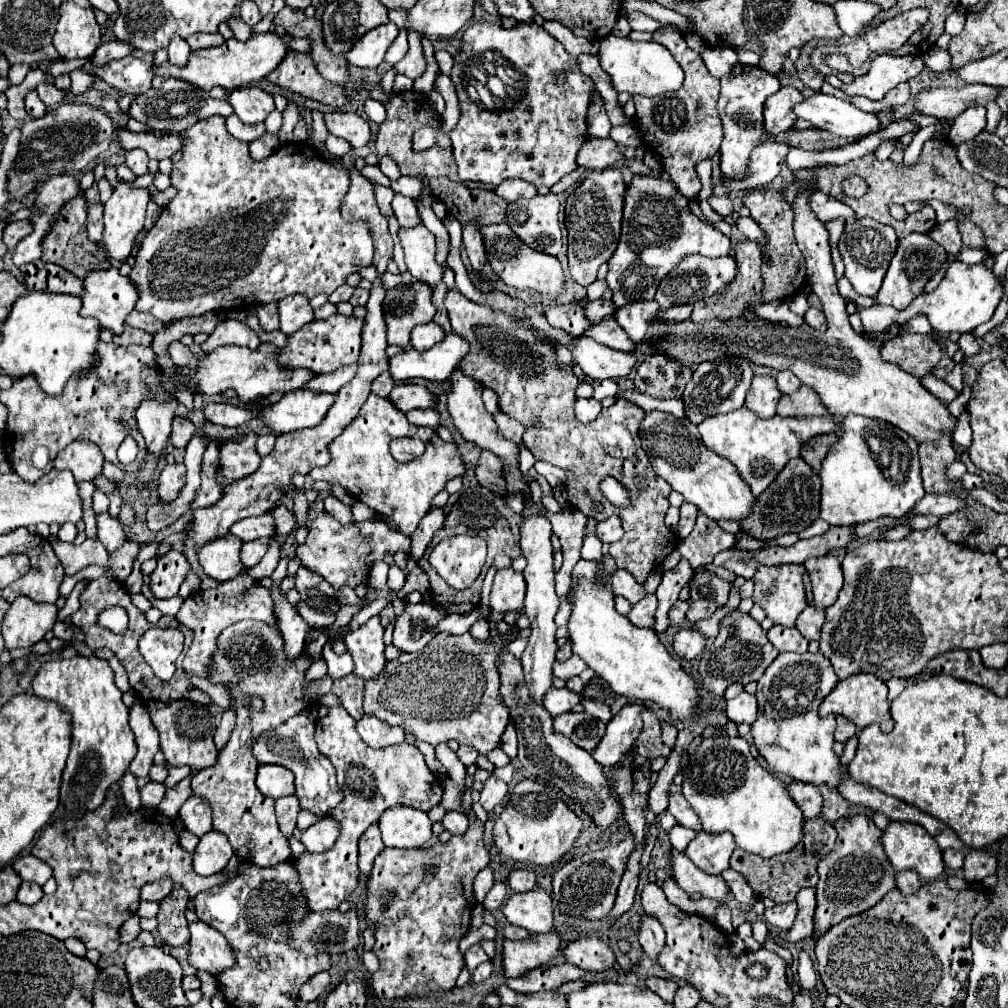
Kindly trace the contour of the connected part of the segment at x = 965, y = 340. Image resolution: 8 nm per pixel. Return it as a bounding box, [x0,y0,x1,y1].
[958,333,980,355]

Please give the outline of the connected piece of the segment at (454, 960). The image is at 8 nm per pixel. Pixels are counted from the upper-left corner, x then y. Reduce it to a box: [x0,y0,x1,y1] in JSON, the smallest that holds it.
[364,819,490,1003]

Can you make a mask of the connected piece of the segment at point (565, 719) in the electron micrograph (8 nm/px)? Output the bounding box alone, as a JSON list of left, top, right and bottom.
[554,711,606,753]

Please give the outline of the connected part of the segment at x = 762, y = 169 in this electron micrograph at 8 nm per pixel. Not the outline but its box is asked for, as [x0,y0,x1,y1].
[742,139,794,189]

